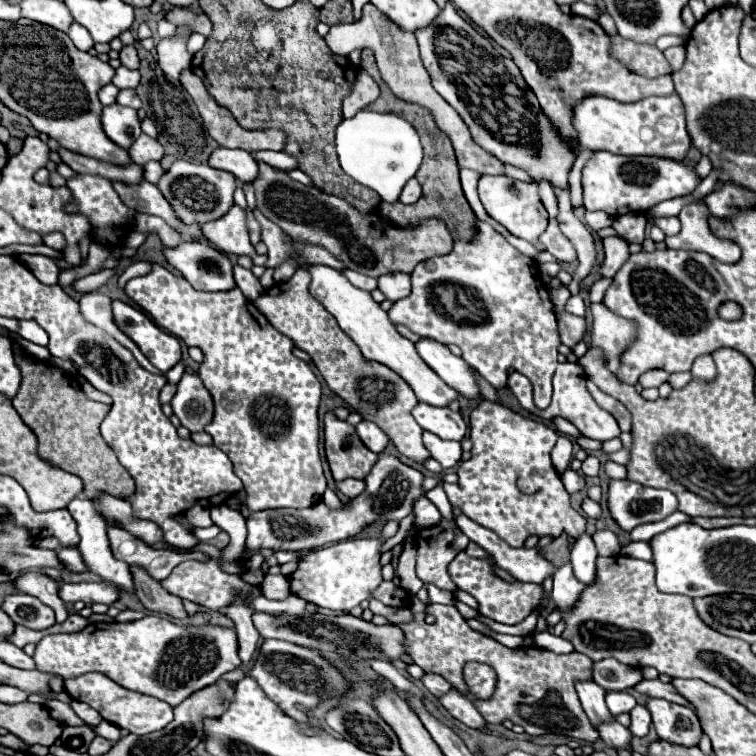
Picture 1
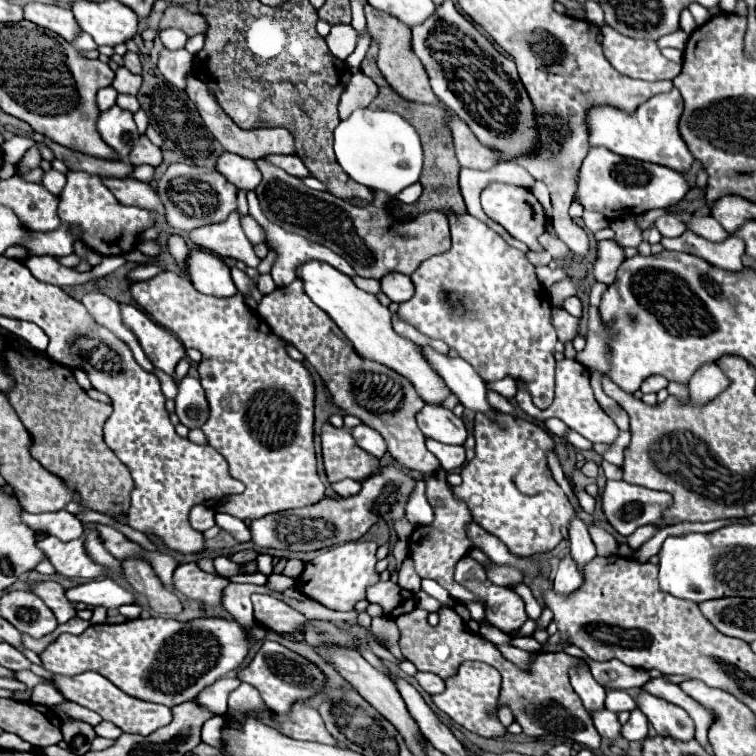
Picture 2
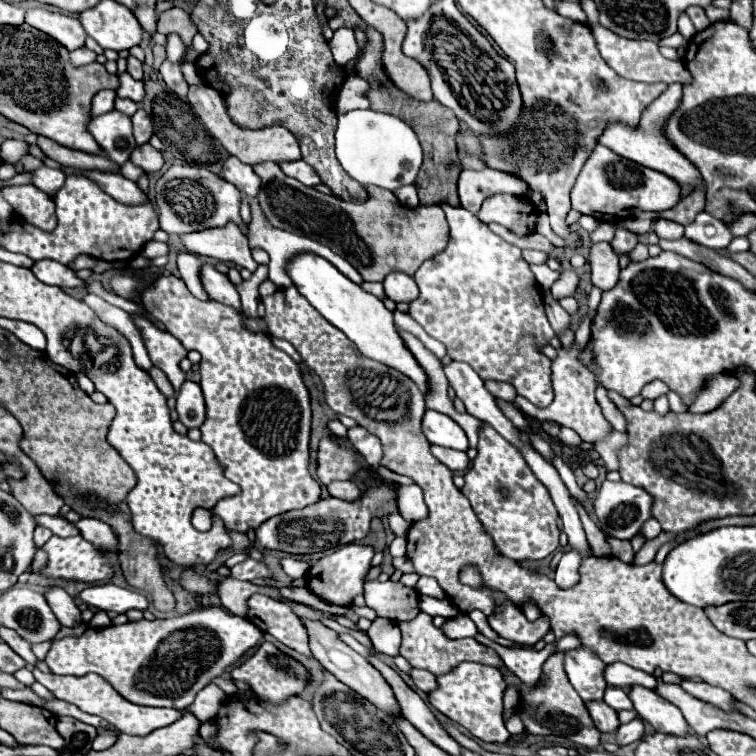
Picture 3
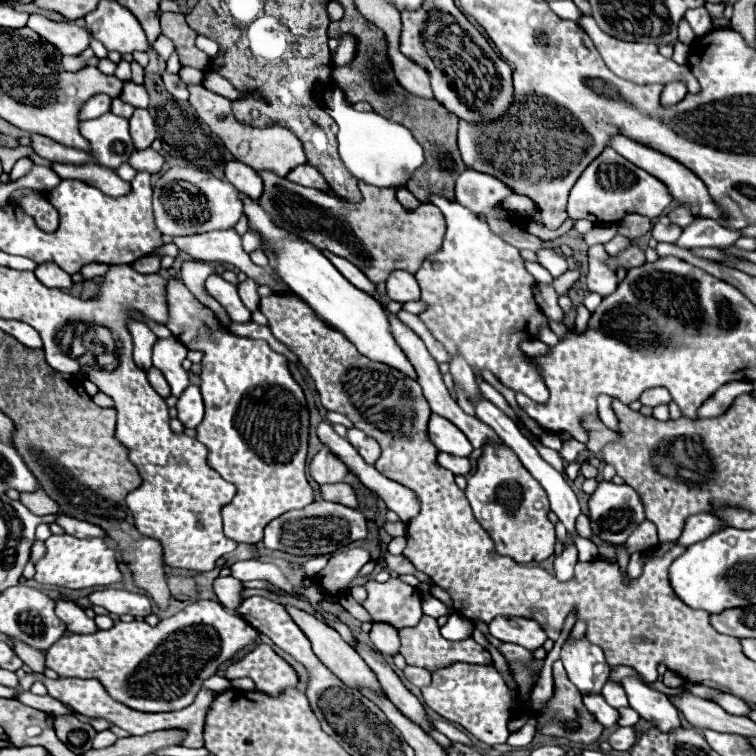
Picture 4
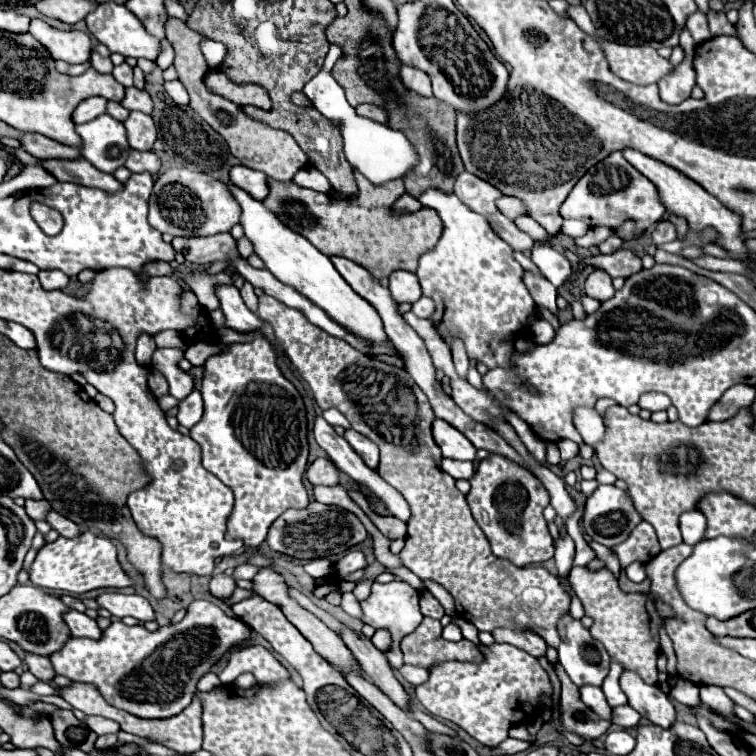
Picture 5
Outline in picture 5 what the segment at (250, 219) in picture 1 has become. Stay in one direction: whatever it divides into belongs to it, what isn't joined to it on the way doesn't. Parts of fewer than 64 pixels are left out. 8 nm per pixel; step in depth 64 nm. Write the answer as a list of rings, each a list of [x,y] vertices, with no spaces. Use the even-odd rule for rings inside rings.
[[[170,168],[154,184],[150,196],[152,226],[172,236],[210,236],[216,232],[228,232],[240,220],[240,206],[232,196],[228,184],[188,168]]]

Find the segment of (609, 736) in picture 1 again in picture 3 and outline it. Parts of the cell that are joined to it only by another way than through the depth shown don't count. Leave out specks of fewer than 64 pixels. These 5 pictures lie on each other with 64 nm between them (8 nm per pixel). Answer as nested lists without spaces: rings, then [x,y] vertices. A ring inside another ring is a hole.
[[[590,702],[588,712],[590,712],[590,716],[600,732],[614,732],[620,726],[616,710],[606,706],[604,702]]]

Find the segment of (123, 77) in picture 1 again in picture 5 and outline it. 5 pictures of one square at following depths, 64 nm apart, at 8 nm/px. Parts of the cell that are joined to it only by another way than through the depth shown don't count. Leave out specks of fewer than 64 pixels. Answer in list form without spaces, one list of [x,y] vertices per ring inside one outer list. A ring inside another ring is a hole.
[[[136,86],[126,88],[126,96],[124,96],[122,104],[128,110],[140,110],[144,114],[150,114],[152,112],[152,100],[150,100],[148,92],[146,90],[138,90]]]

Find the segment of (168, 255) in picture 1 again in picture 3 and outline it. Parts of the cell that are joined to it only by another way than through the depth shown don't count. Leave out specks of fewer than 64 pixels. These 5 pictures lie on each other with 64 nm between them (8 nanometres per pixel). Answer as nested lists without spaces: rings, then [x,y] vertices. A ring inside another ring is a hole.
[[[202,262],[202,270],[200,270],[200,280],[202,286],[206,290],[206,294],[212,300],[218,300],[222,304],[232,304],[234,308],[240,308],[240,296],[236,286],[228,280],[228,276],[224,272],[220,272],[214,264],[210,262]]]

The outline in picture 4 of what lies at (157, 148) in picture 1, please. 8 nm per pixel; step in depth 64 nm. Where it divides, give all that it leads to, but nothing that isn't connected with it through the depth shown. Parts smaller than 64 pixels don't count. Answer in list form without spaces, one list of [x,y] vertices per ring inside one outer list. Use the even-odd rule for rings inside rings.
[[[146,148],[146,150],[134,150],[130,160],[128,160],[138,172],[140,170],[146,170],[150,174],[156,174],[160,172],[162,164],[164,164],[164,158],[154,150],[154,148]]]

